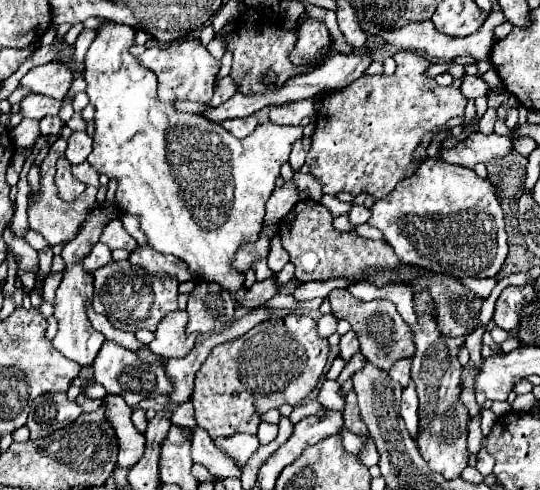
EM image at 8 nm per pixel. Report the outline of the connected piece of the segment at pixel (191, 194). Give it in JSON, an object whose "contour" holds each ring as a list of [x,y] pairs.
{"contour":[[[104,20],[96,28],[96,38],[94,38],[92,46],[86,52],[86,68],[84,68],[84,78],[86,78],[86,84],[88,84],[86,94],[90,96],[90,104],[94,104],[94,108],[96,108],[96,116],[94,116],[94,124],[96,124],[94,150],[88,156],[88,162],[94,166],[96,172],[118,180],[118,190],[116,190],[118,206],[128,214],[138,214],[140,216],[140,230],[146,234],[148,244],[154,250],[158,250],[162,254],[178,256],[180,260],[184,260],[188,264],[190,272],[194,272],[194,278],[210,280],[214,284],[220,284],[222,290],[226,290],[230,294],[236,294],[244,284],[244,272],[234,270],[234,266],[232,266],[234,256],[236,256],[238,248],[242,248],[242,244],[254,244],[258,240],[258,232],[262,230],[266,200],[270,198],[270,194],[274,190],[274,182],[276,182],[276,176],[280,174],[280,166],[288,160],[292,142],[302,138],[302,126],[278,126],[278,124],[266,122],[266,124],[256,126],[256,130],[250,136],[246,136],[244,140],[238,140],[236,136],[226,132],[216,122],[210,122],[210,120],[206,120],[202,116],[196,116],[196,114],[178,114],[178,112],[172,110],[170,104],[160,104],[160,100],[156,98],[156,76],[148,68],[138,64],[138,60],[130,54],[132,44],[134,44],[134,30],[130,26],[120,26],[120,24]]]}

